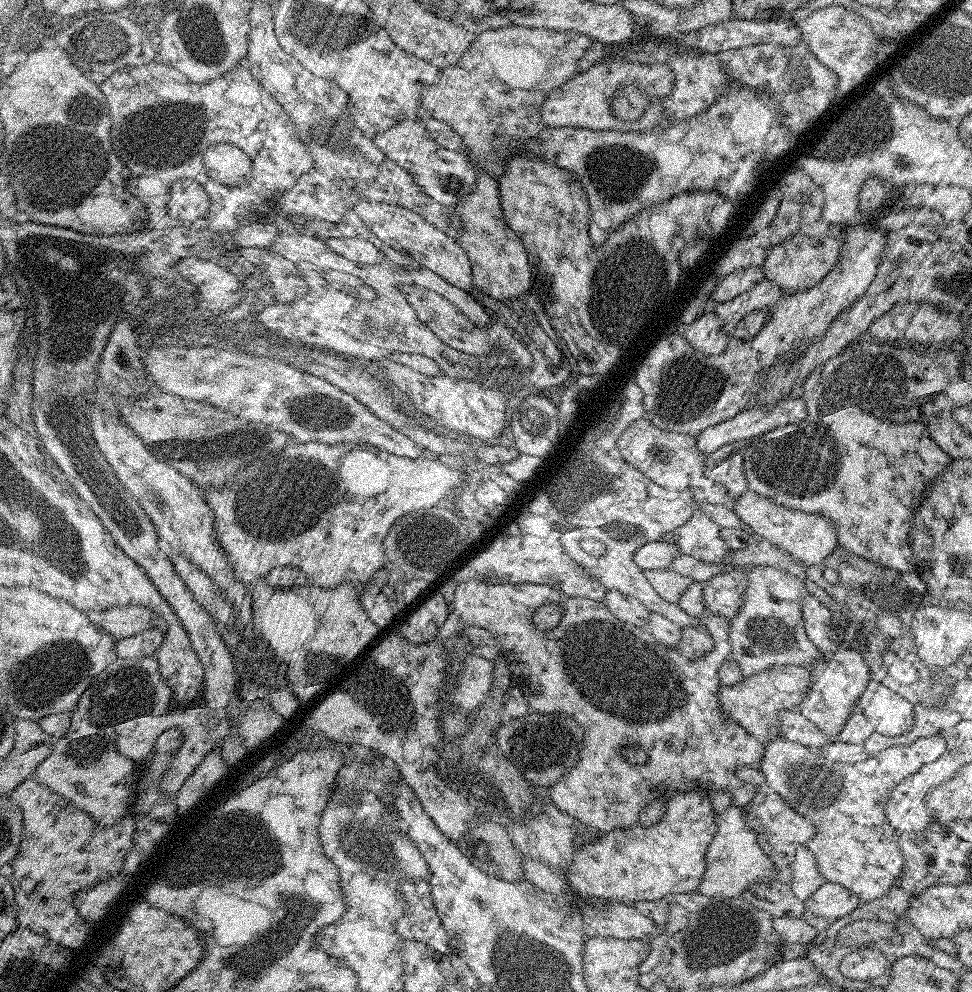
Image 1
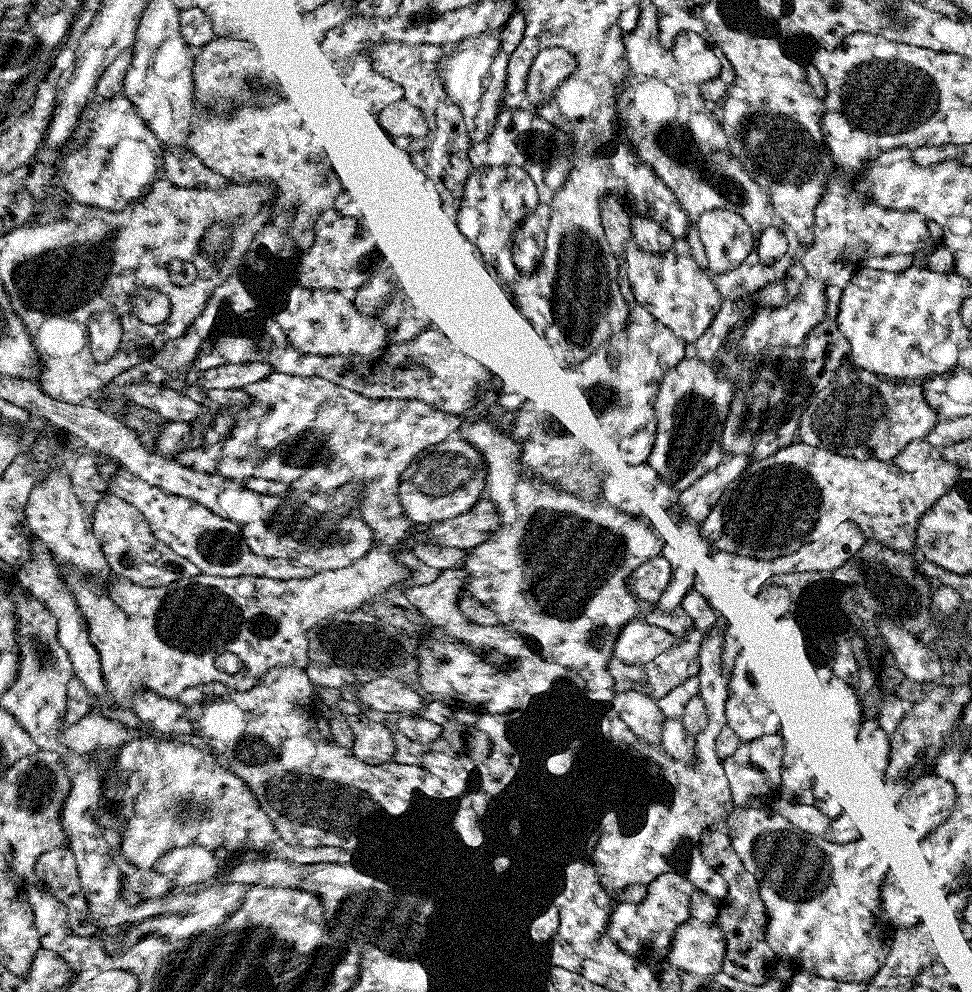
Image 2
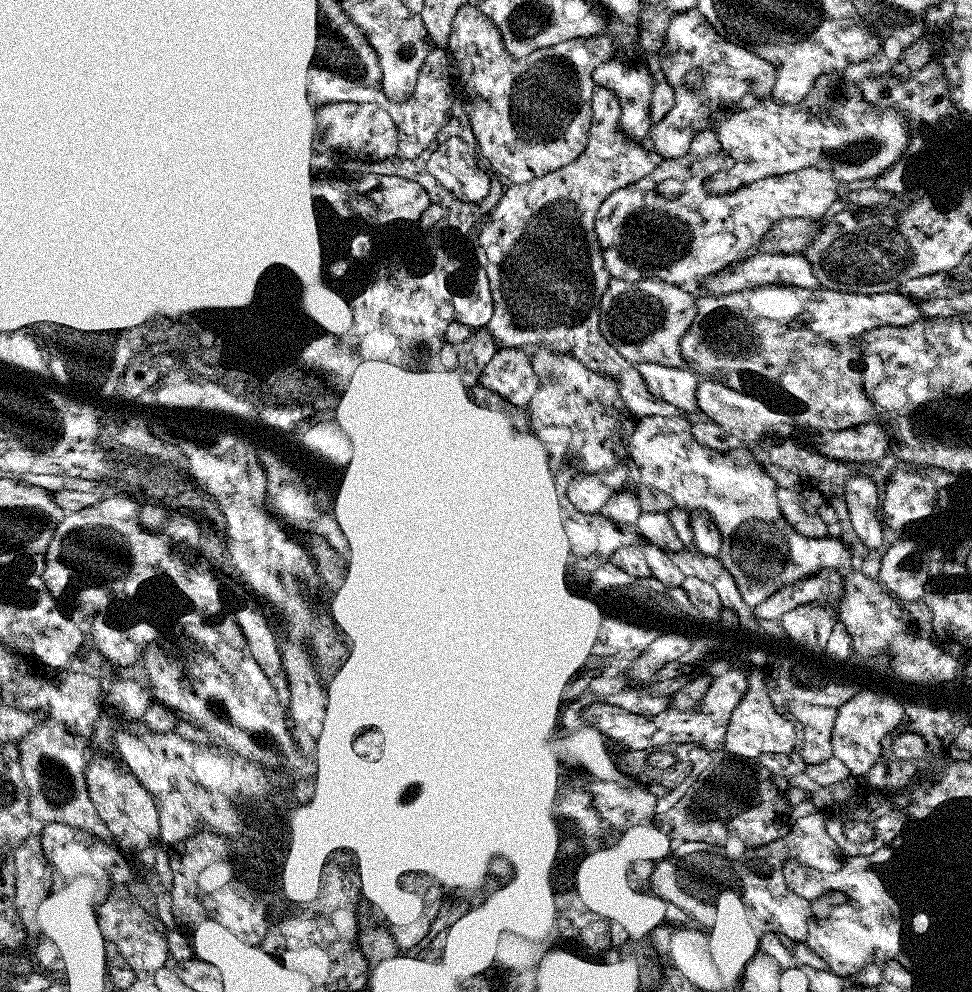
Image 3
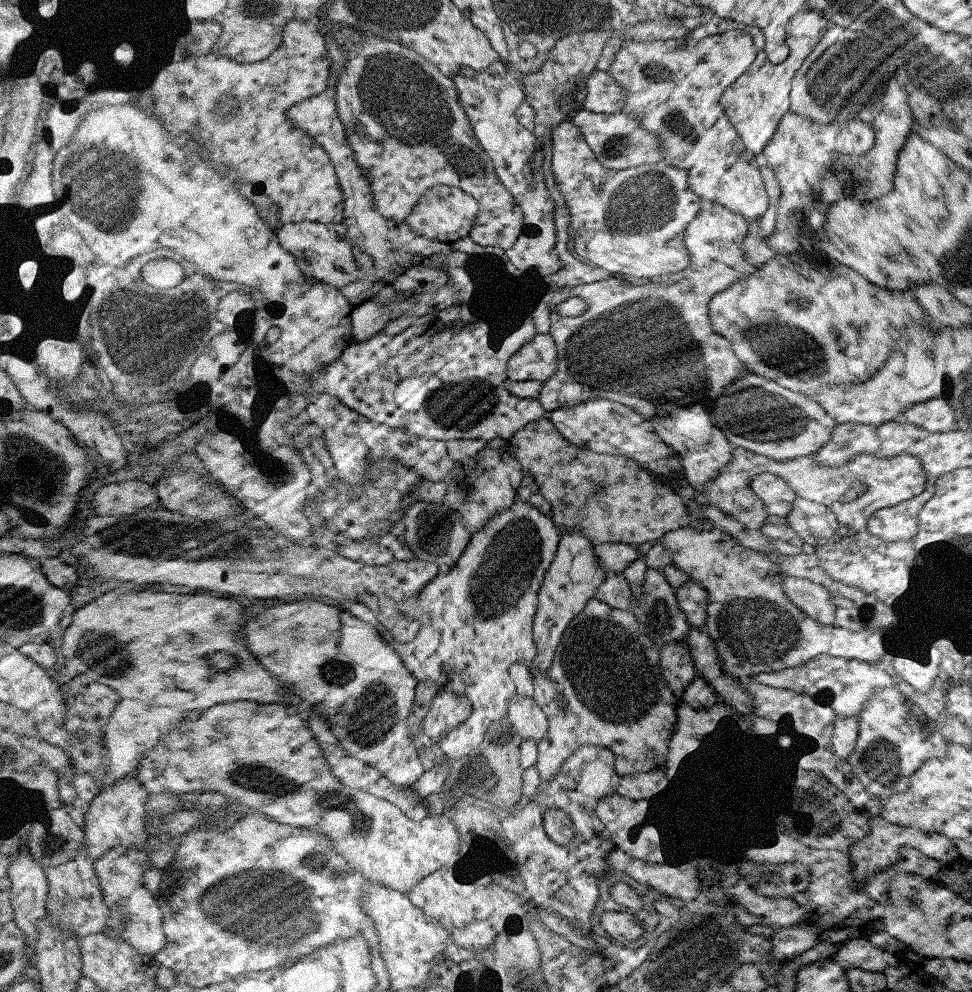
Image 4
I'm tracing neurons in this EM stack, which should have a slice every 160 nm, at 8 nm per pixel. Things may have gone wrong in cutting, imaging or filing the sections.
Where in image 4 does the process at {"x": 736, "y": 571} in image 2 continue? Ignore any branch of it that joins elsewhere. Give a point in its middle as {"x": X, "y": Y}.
{"x": 814, "y": 523}

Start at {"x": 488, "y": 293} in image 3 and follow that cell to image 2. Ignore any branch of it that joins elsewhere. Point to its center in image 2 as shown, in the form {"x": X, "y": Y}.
{"x": 442, "y": 485}

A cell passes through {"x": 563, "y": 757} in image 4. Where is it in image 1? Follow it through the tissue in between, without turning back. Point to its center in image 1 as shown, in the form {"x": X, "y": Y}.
{"x": 612, "y": 676}

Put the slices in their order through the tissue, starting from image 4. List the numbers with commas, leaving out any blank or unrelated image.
4, 3, 1, 2

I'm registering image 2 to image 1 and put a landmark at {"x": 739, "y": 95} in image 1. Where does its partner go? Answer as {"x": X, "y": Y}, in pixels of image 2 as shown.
{"x": 646, "y": 73}

